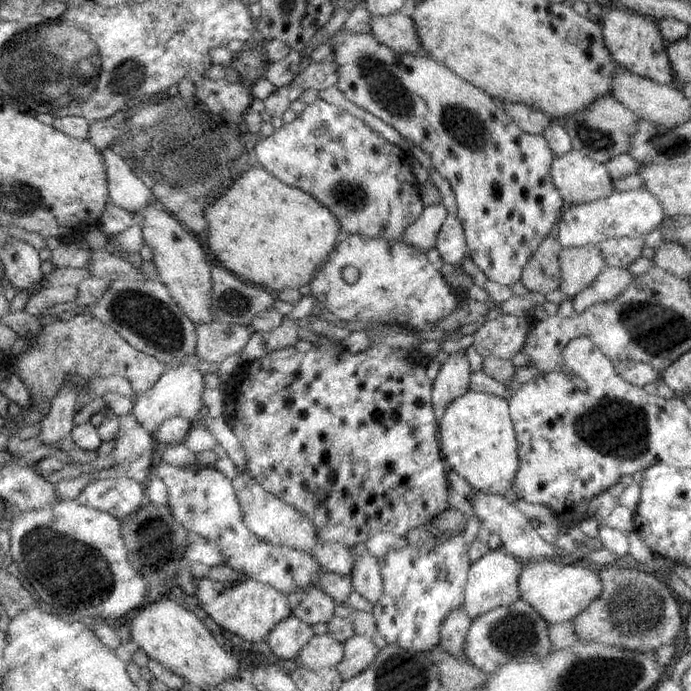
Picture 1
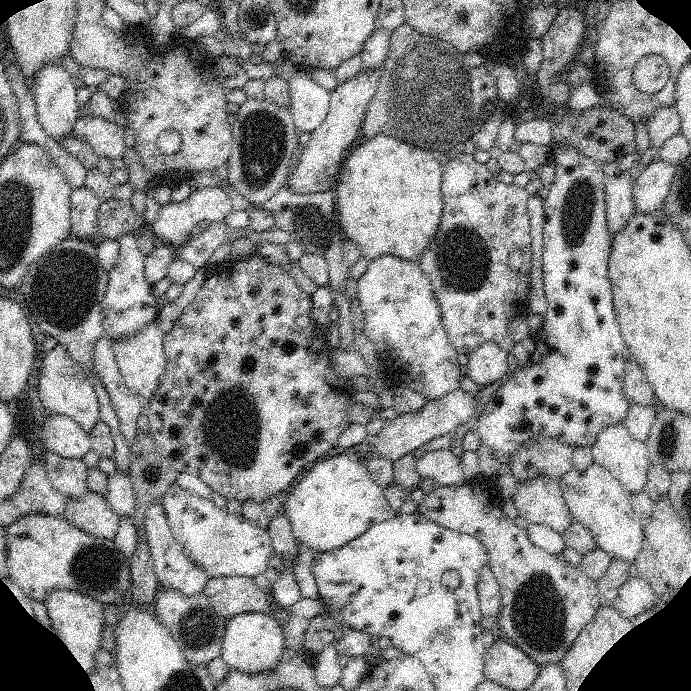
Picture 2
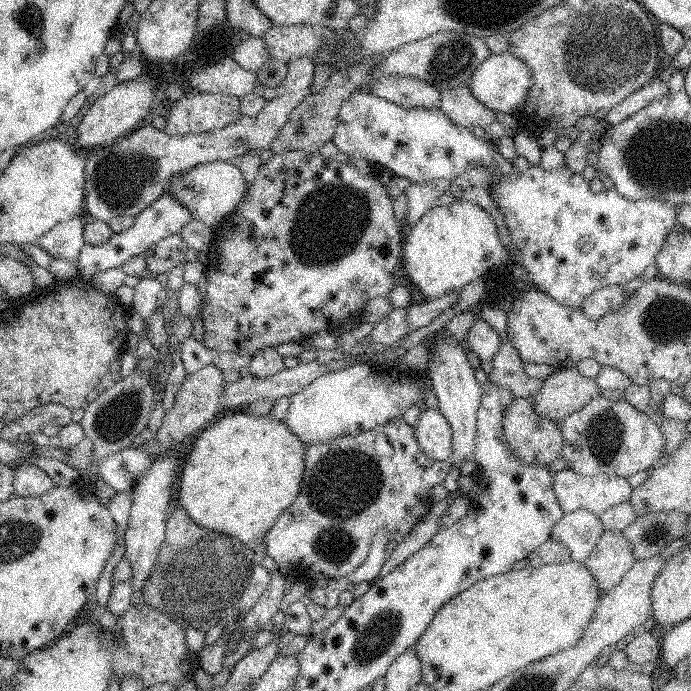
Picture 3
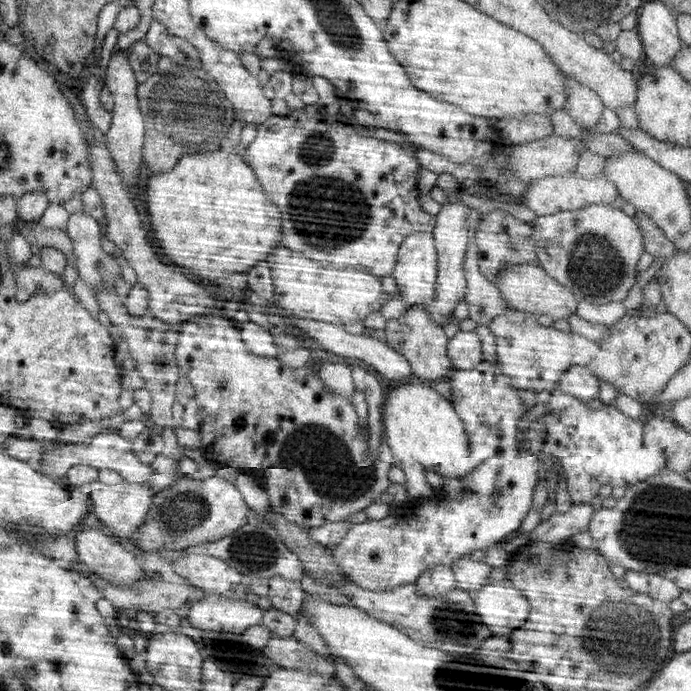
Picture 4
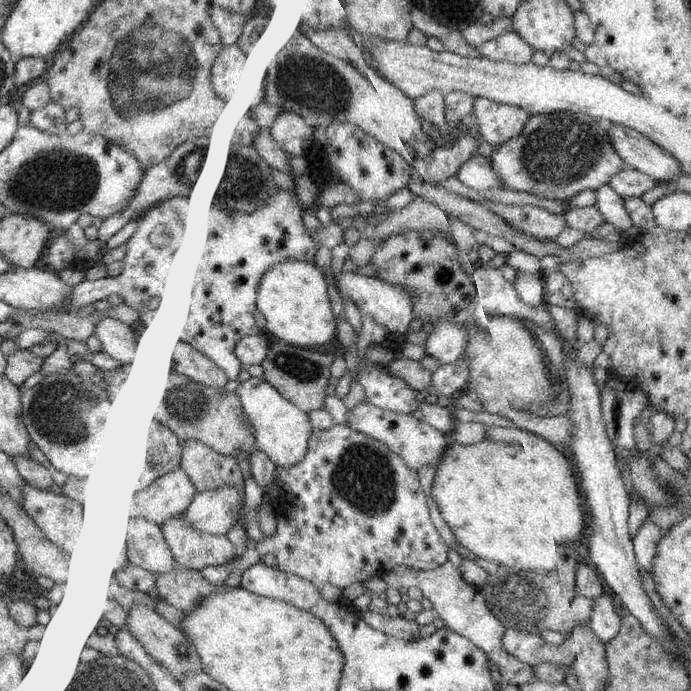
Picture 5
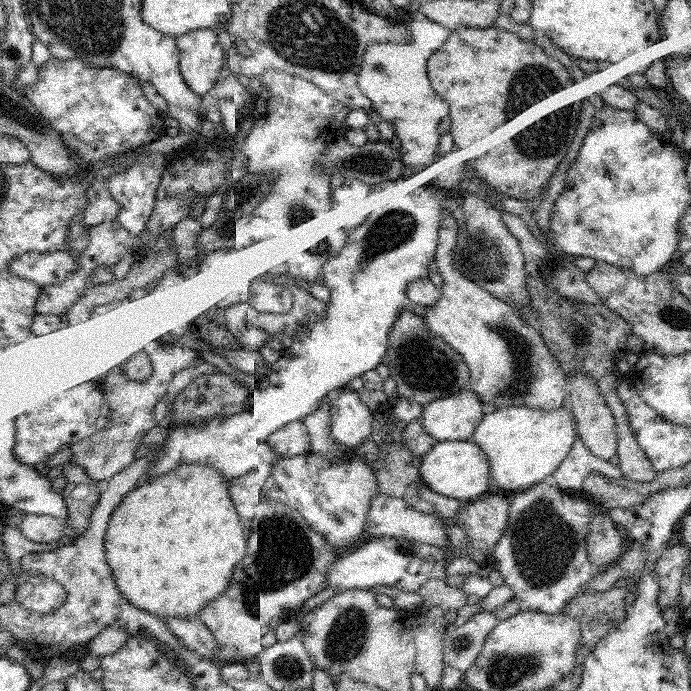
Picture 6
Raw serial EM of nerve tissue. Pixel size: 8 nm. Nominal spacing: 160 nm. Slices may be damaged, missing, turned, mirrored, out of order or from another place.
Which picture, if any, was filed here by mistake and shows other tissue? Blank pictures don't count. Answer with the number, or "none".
6

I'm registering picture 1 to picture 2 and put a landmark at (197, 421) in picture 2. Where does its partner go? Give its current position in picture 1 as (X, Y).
(327, 490)

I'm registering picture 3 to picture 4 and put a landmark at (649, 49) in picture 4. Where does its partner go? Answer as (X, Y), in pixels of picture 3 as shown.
(664, 637)

